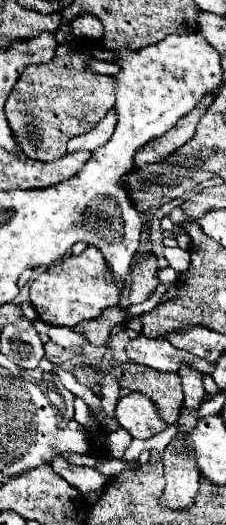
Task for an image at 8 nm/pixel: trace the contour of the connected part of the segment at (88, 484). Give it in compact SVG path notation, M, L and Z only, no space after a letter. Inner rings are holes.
M58 456L54 462L52 462L52 468L70 484L74 486L76 490L80 490L82 494L84 492L90 492L90 490L100 490L108 478L104 474L100 474L96 468L88 468L88 466L74 466L70 462L66 462L62 456Z

